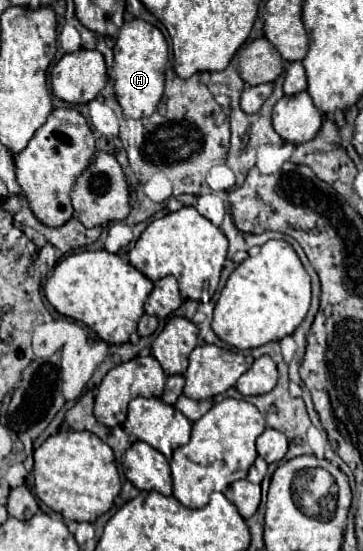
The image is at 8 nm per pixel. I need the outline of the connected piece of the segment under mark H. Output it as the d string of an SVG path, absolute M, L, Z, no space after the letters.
M132 19L122 25L114 45L114 65L110 77L114 79L116 99L126 117L142 119L156 111L164 93L164 69L168 63L168 43L162 31L144 19Z

